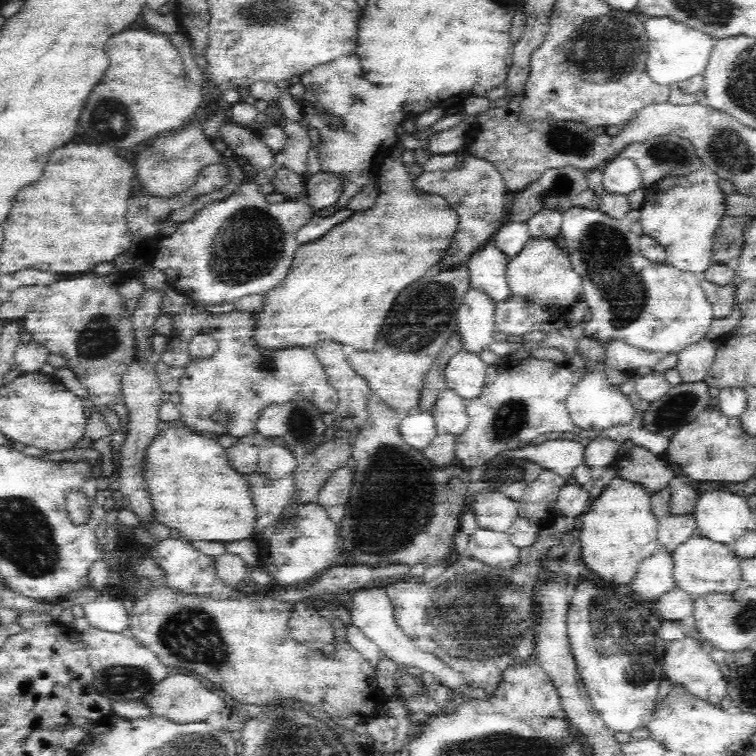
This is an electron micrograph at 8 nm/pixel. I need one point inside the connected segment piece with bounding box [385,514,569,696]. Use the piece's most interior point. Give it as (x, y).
(483, 627)

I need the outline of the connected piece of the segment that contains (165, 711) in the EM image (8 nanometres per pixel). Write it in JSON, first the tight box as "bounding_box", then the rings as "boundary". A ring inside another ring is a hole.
{"bounding_box":[142,674,226,722],"boundary":[[[174,674],[167,676],[160,681],[150,692],[147,692],[142,698],[150,704],[154,715],[164,718],[170,718],[172,722],[202,722],[206,716],[220,712],[226,704],[224,698],[212,690],[208,690],[205,681],[200,680],[198,676],[189,676],[186,674]]]}

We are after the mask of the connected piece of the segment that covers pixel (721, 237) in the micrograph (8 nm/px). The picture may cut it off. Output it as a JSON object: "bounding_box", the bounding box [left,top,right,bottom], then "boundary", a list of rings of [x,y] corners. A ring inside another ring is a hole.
{"bounding_box":[711,216,753,264],"boundary":[[[726,216],[720,228],[714,234],[711,248],[711,264],[726,263],[738,258],[742,250],[742,231],[747,223],[753,221],[752,216]]]}

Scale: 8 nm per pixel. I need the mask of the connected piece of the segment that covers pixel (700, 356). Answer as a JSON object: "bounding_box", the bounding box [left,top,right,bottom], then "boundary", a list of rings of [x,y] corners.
{"bounding_box":[675,339,715,384],"boundary":[[[705,339],[679,352],[679,360],[675,367],[680,372],[683,384],[700,383],[707,378],[715,350],[715,341]]]}

